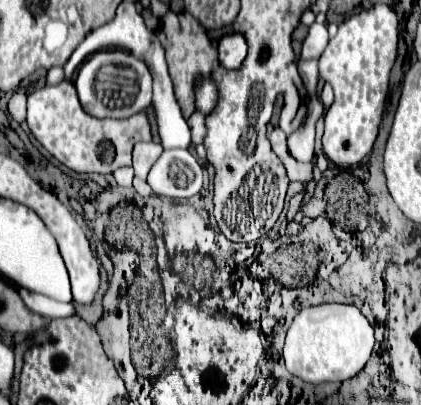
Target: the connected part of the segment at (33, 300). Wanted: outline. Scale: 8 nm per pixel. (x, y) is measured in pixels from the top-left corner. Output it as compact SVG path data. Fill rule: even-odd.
M27 290L21 292L23 300L27 302L27 306L37 312L37 314L43 314L43 316L53 316L53 318L67 318L67 316L75 316L75 308L71 304L61 304L61 302L55 302L51 298L45 298L41 294L31 294Z

